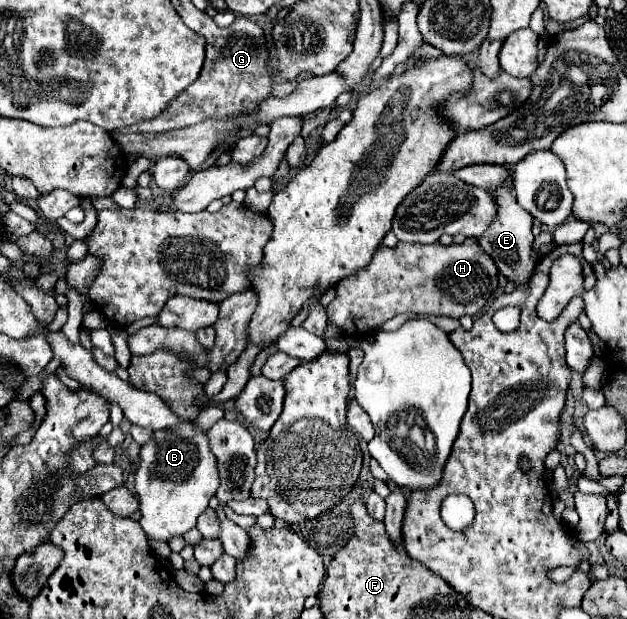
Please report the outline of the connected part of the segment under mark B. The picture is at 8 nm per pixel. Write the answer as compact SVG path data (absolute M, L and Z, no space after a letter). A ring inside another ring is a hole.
M193 423L155 431L153 441L141 447L141 463L135 471L135 493L139 497L141 529L149 539L169 541L193 529L197 517L207 509L209 499L215 495L219 475L215 457L207 451L205 433L195 431Z

